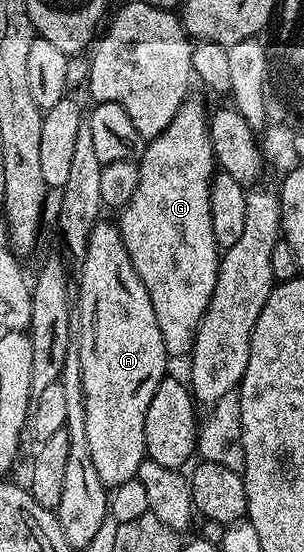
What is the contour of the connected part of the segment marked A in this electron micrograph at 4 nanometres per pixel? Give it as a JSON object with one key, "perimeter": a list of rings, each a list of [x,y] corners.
{"perimeter":[[[106,219],[96,224],[88,239],[88,251],[81,262],[83,270],[77,281],[77,344],[79,346],[81,379],[85,395],[85,431],[89,439],[89,455],[93,455],[93,464],[101,483],[114,487],[129,479],[138,477],[141,463],[147,457],[145,447],[145,411],[164,377],[168,376],[167,361],[169,354],[165,339],[161,339],[161,327],[157,327],[157,314],[141,283],[141,275],[125,251],[125,243],[119,234],[118,224],[111,225]]]}

